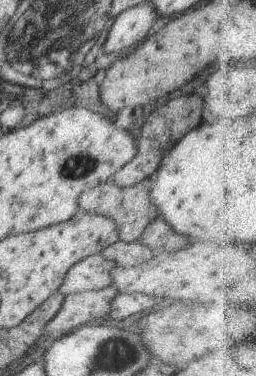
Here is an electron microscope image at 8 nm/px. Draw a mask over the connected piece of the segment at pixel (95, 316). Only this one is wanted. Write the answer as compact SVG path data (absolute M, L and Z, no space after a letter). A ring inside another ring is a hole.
M111 283L104 289L68 295L60 311L46 324L44 334L50 339L60 339L81 325L102 322L117 294Z

